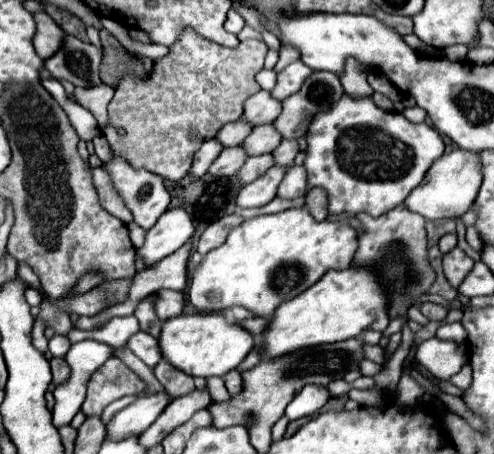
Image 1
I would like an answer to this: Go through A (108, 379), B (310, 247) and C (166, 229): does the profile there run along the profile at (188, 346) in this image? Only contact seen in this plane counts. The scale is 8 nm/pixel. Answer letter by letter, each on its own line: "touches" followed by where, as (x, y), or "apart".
A: apart
B: touches (211, 311)
C: apart

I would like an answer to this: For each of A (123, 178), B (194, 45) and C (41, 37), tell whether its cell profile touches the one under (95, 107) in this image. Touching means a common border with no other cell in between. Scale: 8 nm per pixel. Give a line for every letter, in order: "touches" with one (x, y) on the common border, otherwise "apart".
A: apart
B: touches (108, 111)
C: apart

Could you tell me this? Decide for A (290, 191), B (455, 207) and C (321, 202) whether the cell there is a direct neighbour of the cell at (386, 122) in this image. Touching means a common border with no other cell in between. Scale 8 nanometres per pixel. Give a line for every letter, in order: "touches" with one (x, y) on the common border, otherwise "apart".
A: touches (306, 175)
B: touches (423, 177)
C: touches (327, 195)

